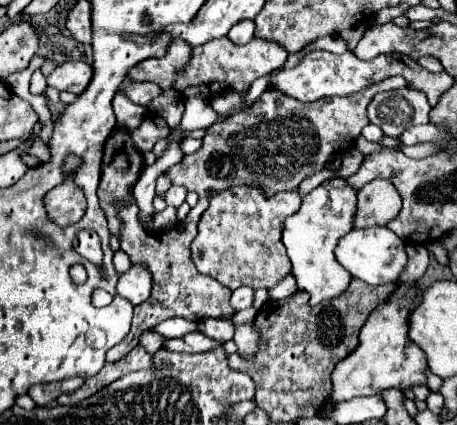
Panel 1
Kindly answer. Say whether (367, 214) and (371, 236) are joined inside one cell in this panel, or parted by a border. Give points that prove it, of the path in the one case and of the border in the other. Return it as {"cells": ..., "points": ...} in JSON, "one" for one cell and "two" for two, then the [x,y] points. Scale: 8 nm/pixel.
{"cells":"two","points":[[355,228],[361,229],[376,225],[386,226]]}

